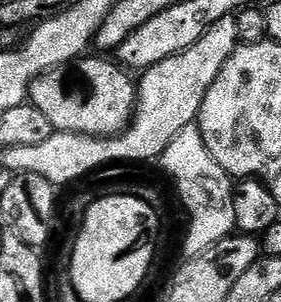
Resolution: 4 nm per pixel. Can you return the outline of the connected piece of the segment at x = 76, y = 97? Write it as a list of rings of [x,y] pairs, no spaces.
[[[83,58],[78,61],[77,69],[79,72],[71,72],[75,70],[56,70],[53,72],[44,72],[42,76],[38,76],[31,83],[31,90],[29,93],[30,103],[37,106],[37,110],[41,110],[41,114],[45,114],[45,118],[49,118],[49,122],[55,127],[56,132],[80,132],[81,134],[89,134],[90,136],[118,136],[128,124],[131,123],[132,115],[135,111],[135,97],[137,95],[137,84],[134,79],[130,80],[128,73],[124,71],[118,63],[112,62],[110,64],[107,60],[87,60]]]

